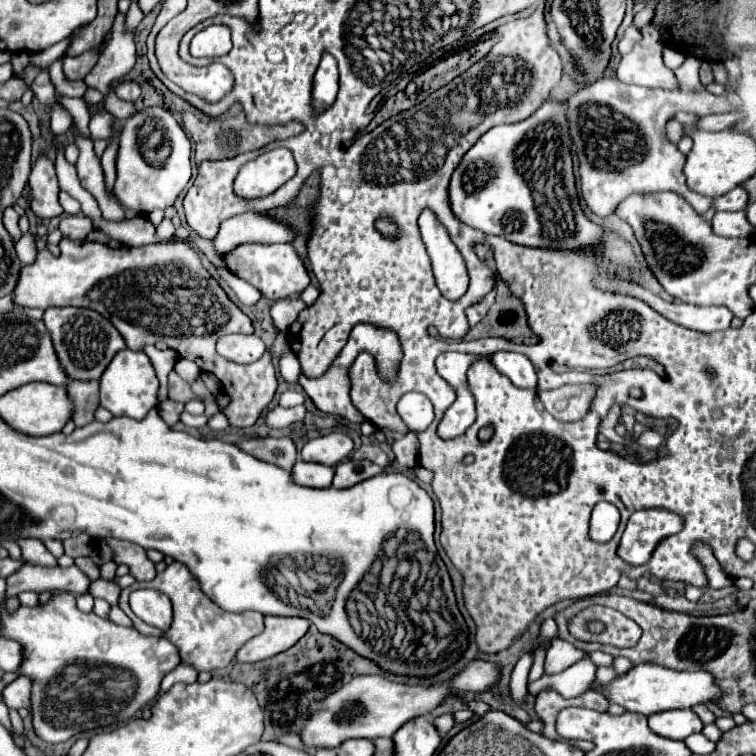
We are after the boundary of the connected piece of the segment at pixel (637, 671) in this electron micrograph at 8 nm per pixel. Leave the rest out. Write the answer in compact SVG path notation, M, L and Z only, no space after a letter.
M656 664L634 666L630 672L616 676L616 680L608 688L600 688L598 684L594 684L594 690L602 692L612 704L620 704L626 710L638 712L644 716L664 712L664 710L674 710L674 708L692 708L698 704L712 704L712 702L718 702L722 696L720 686L716 684L710 672L704 672L704 670L674 672Z

